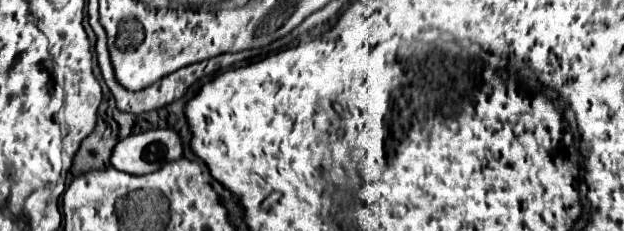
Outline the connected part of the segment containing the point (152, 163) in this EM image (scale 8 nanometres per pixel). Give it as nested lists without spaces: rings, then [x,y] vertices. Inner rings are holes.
[[[152,129],[122,139],[114,147],[112,165],[124,173],[144,175],[180,159],[182,153],[182,137],[174,129]]]

